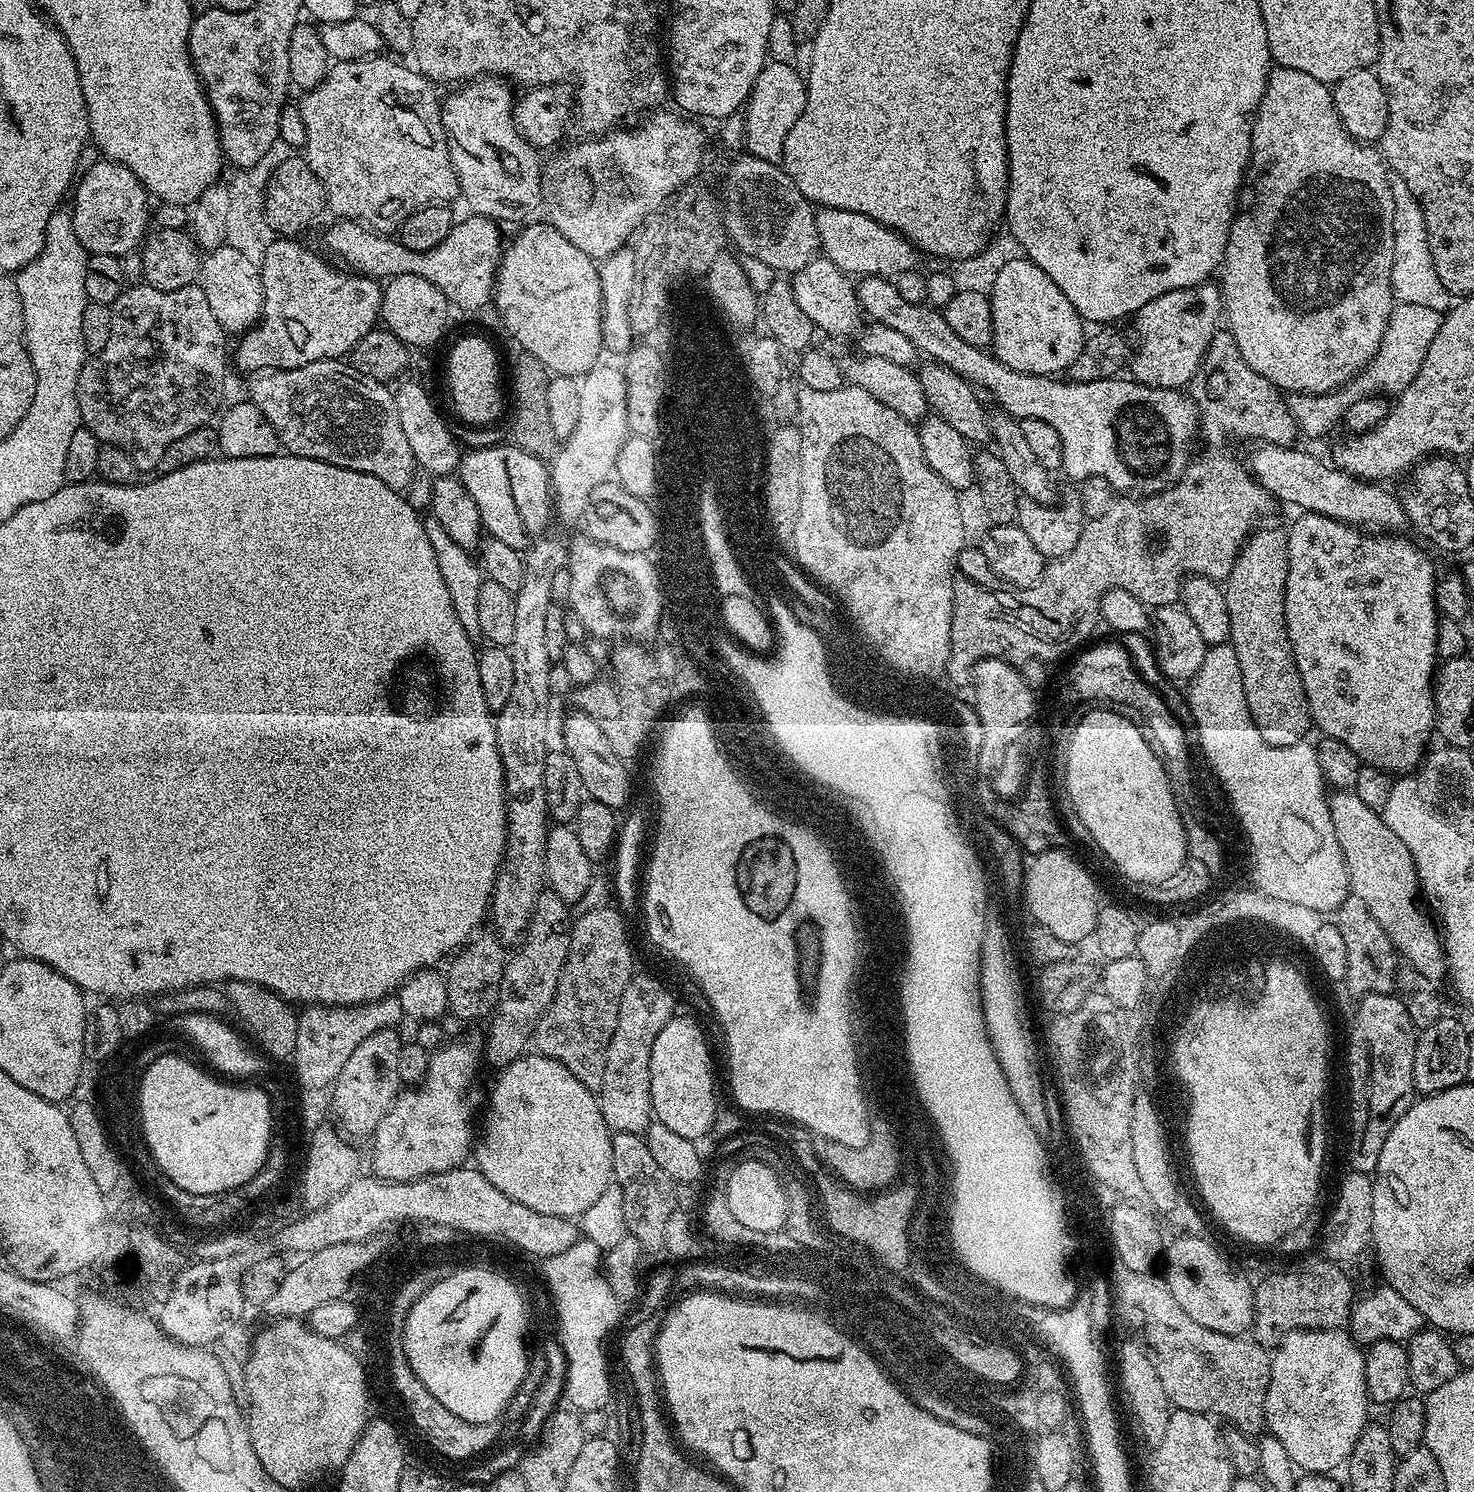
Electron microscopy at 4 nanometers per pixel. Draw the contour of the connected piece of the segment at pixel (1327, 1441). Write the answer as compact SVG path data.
M1300 1329L1298 1331L1288 1332L1286 1338L1278 1344L1273 1351L1271 1364L1270 1386L1267 1387L1266 1402L1264 1403L1264 1420L1265 1427L1272 1435L1278 1438L1279 1442L1285 1447L1288 1457L1292 1460L1293 1465L1308 1474L1328 1474L1330 1470L1340 1467L1350 1459L1351 1452L1354 1450L1359 1436L1369 1423L1368 1408L1370 1401L1365 1384L1365 1358L1363 1349L1352 1339L1349 1333L1341 1329Z

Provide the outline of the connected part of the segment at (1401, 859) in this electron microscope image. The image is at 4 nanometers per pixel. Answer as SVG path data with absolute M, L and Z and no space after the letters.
M1336 790L1328 797L1330 806L1330 822L1334 822L1334 834L1338 834L1338 846L1342 846L1342 854L1346 862L1346 874L1351 894L1362 898L1374 922L1386 930L1390 942L1396 947L1401 957L1408 959L1408 964L1420 976L1428 980L1444 980L1448 970L1448 959L1444 956L1444 942L1437 921L1420 909L1422 889L1420 880L1416 877L1416 867L1412 855L1406 846L1402 846L1402 838L1386 826L1383 815L1377 809L1366 806L1362 798L1358 798L1355 791Z

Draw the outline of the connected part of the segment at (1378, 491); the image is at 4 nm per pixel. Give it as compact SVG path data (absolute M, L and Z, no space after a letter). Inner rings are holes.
M1261 443L1252 452L1252 457L1246 460L1247 467L1260 485L1267 490L1277 501L1285 500L1288 504L1297 504L1304 512L1317 512L1323 516L1330 516L1335 520L1341 520L1344 524L1351 524L1361 530L1400 530L1408 524L1408 515L1400 504L1400 497L1395 491L1387 492L1387 487L1379 483L1362 480L1358 476L1352 476L1348 472L1342 472L1331 463L1323 464L1316 456L1303 452L1297 446L1285 446L1283 444Z

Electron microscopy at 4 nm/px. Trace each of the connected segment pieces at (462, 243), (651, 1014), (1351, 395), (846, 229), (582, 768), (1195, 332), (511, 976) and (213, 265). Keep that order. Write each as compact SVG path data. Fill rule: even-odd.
M468 214L465 217L465 220L457 219L453 223L450 234L446 234L446 238L442 238L442 242L434 246L434 250L425 252L415 252L402 246L399 239L391 235L374 232L355 220L340 218L335 221L337 224L332 224L325 230L323 251L345 269L362 276L391 278L402 274L414 274L418 278L426 278L426 282L442 290L449 305L456 307L457 304L468 312L476 312L487 304L489 307L494 296L496 269L500 266L502 255L502 228L497 221L487 220L485 216Z
M633 975L626 986L626 994L622 994L622 1006L618 1010L618 1026L614 1026L614 1038L610 1038L610 1046L606 1050L606 1074L602 1077L602 1086L598 1093L602 1118L608 1131L622 1134L643 1134L647 1132L654 1119L652 1111L652 1095L650 1094L650 1054L654 1046L654 1038L658 1038L662 1026L677 1015L676 1000L672 992L656 976Z
M1397 303L1390 314L1390 322L1386 326L1386 334L1382 334L1382 342L1374 354L1374 358L1369 362L1368 367L1352 381L1339 388L1336 392L1330 392L1326 396L1301 396L1293 395L1290 400L1292 416L1296 419L1296 426L1301 437L1303 436L1324 436L1332 427L1339 425L1344 419L1344 412L1352 403L1368 397L1395 397L1404 392L1410 382L1418 374L1422 362L1426 358L1426 350L1430 350L1430 342L1434 342L1434 334L1438 334L1438 326L1442 319L1442 313L1438 310L1429 310L1427 306L1410 306L1409 304Z
M820 208L816 212L819 251L823 259L834 262L853 278L886 276L895 278L917 267L918 249L905 236L899 236L892 228L882 226L866 214L841 208Z
M584 711L569 712L564 725L560 728L560 736L564 739L562 748L570 754L570 758L574 758L574 762L578 765L578 774L584 783L585 793L591 799L602 802L613 810L621 810L620 808L624 807L627 809L628 799L632 796L632 780L628 777L628 772L624 769L619 754L615 752L617 749L602 732L599 720Z
M1212 282L1170 290L1154 298L1154 302L1146 302L1134 317L1140 348L1138 344L1138 351L1130 360L1131 379L1155 388L1187 389L1196 377L1214 334L1221 327L1223 312L1224 297Z
M545 890L539 896L538 902L534 906L534 914L528 923L528 929L525 930L523 937L515 949L516 952L507 957L504 965L504 977L501 978L501 984L498 987L499 996L497 998L496 1009L490 1017L492 1029L488 1032L488 1042L482 1046L482 1056L488 1064L495 1070L503 1070L506 1066L510 1066L510 1062L514 1062L519 1056L525 1055L524 1048L533 1043L536 1035L536 1027L542 1018L542 1014L546 1014L546 1010L550 1006L550 1002L554 998L554 994L558 990L558 982L562 970L566 966L566 958L570 954L570 938L572 937L573 917L570 915L569 905L564 900L554 895L551 890Z
M233 246L209 251L200 265L198 283L210 302L210 310L214 310L214 318L218 318L225 333L243 334L256 327L264 310L264 295L260 266L255 259L242 254L242 250L236 250Z

